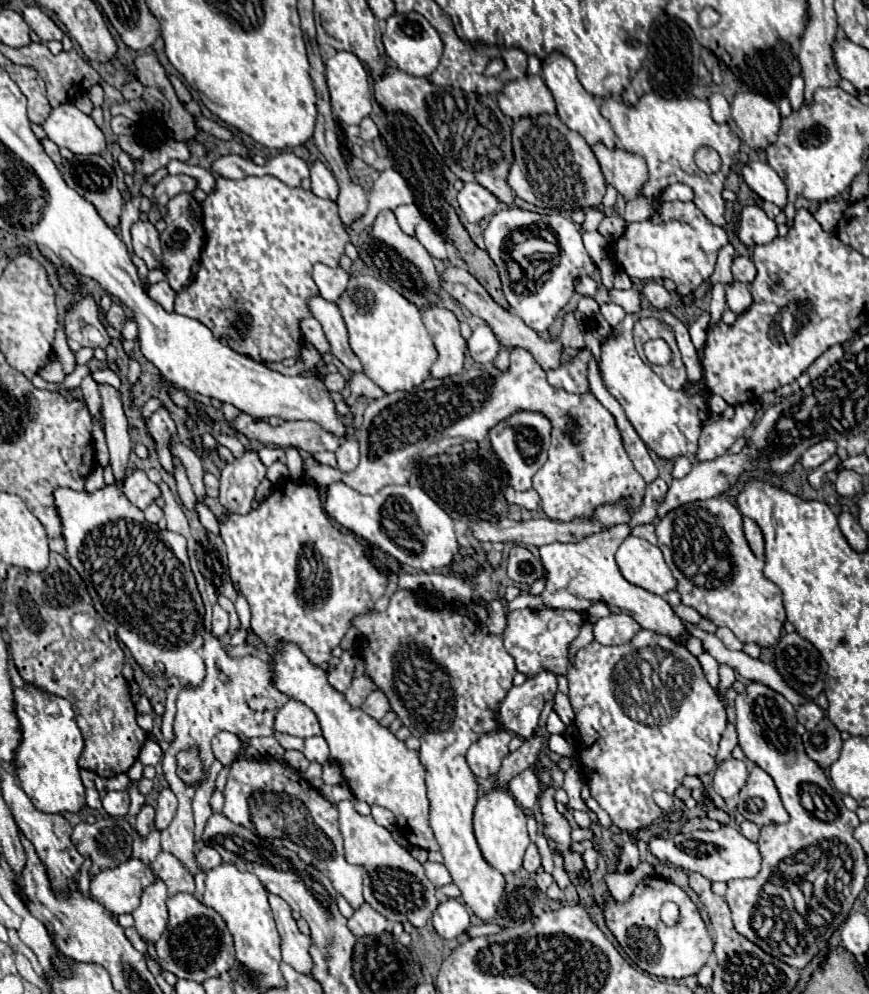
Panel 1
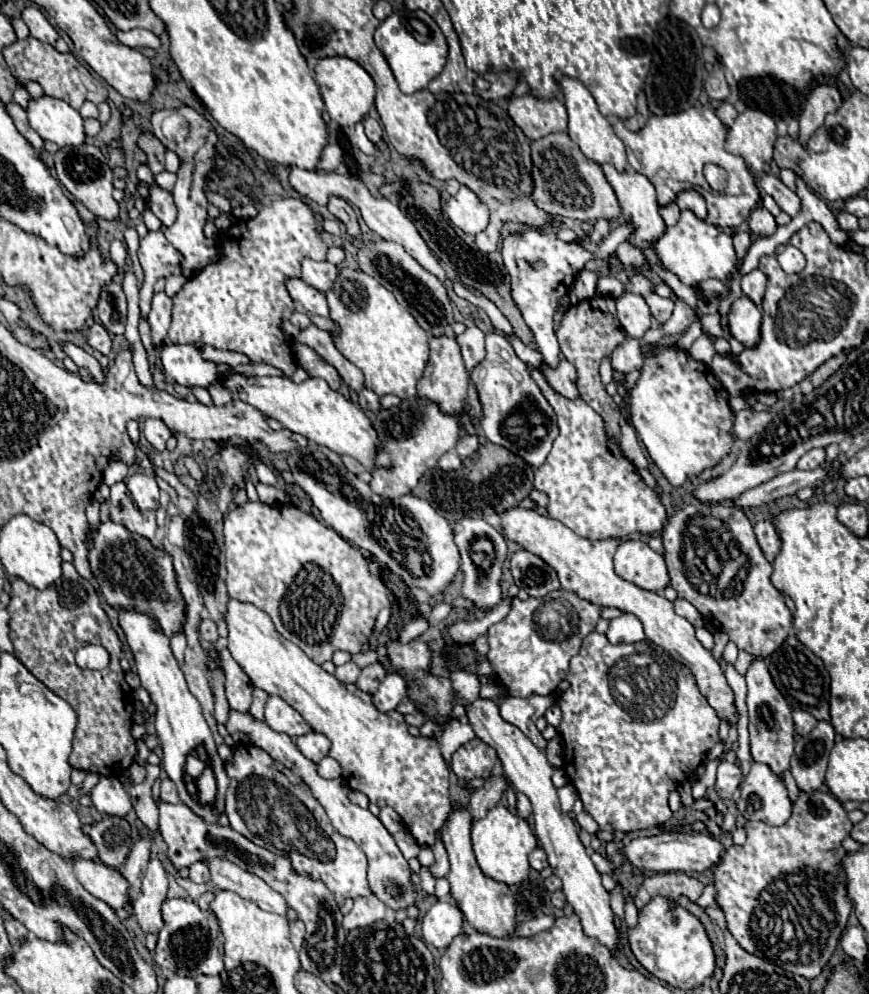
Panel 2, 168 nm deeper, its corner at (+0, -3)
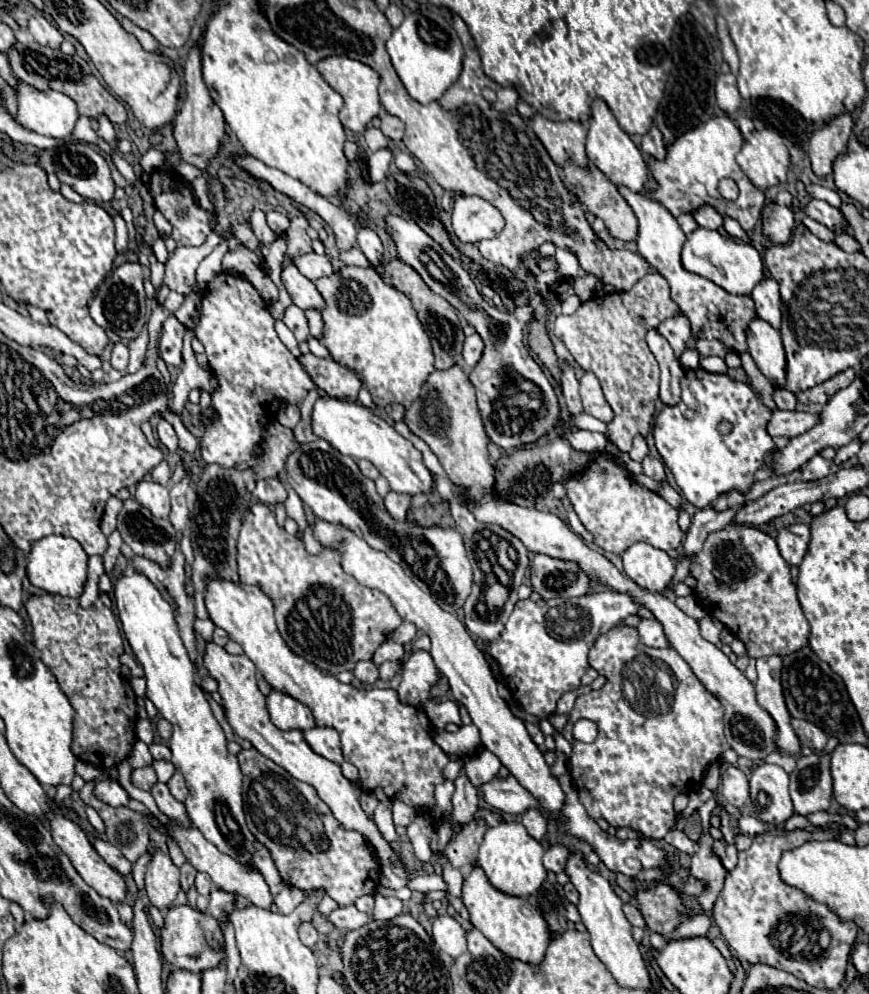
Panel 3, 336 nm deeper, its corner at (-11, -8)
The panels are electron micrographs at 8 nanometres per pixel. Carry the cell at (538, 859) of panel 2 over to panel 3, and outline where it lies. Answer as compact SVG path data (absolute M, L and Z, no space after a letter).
M553 844L553 846L545 852L545 860L543 860L543 864L545 864L547 870L559 874L559 872L565 870L565 864L567 864L569 854L571 854L571 852L569 852L567 846L563 846L563 844Z

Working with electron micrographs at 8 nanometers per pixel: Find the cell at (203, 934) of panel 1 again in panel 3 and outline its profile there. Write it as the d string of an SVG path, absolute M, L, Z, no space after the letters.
M171 906L165 914L165 926L161 928L161 954L175 968L203 972L207 968L215 968L223 954L225 942L219 928L219 922L205 912L193 910L191 906Z

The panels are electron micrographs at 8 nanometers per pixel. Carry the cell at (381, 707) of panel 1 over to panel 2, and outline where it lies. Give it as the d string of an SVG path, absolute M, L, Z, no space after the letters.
M390 673L386 679L380 683L378 691L372 695L372 701L380 713L394 711L398 703L406 699L406 681L402 675Z

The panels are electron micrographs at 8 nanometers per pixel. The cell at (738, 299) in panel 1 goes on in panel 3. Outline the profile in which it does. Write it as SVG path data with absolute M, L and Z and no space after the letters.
M755 318L747 328L747 342L749 342L749 354L753 356L757 368L763 372L763 376L775 386L785 386L785 350L781 344L781 334L771 324L767 324L761 318Z

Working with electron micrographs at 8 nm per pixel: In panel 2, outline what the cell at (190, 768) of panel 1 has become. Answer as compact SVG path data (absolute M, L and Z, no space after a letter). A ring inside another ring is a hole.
M120 611L120 625L122 625L122 629L126 633L126 639L128 639L128 645L134 653L134 663L136 663L136 671L138 671L138 677L142 681L142 687L150 693L152 701L158 707L156 715L154 715L154 721L156 721L156 733L160 737L160 745L164 749L162 767L168 773L168 777L176 783L180 799L198 817L202 817L206 823L216 823L216 817L224 811L224 793L226 793L226 787L228 787L230 781L228 781L228 775L224 771L224 763L220 761L220 757L216 753L216 745L214 745L212 733L210 733L210 729L204 721L200 705L194 699L194 695L188 691L188 685L184 681L184 673L178 667L178 661L174 659L174 655L170 651L170 641L154 629L154 621L148 615L142 615L142 613L136 613L136 611ZM198 745L202 745L208 751L208 759L210 759L210 765L212 765L212 771L214 771L214 777L216 777L218 793L216 793L214 805L200 805L198 801L194 801L190 797L190 793L186 791L186 785L184 785L186 757Z

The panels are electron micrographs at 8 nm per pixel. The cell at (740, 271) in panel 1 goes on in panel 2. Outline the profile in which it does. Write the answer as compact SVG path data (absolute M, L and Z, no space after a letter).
M754 269L752 273L748 273L748 275L742 277L740 287L742 287L744 295L748 295L756 305L760 305L764 289L766 289L766 275L760 269Z

